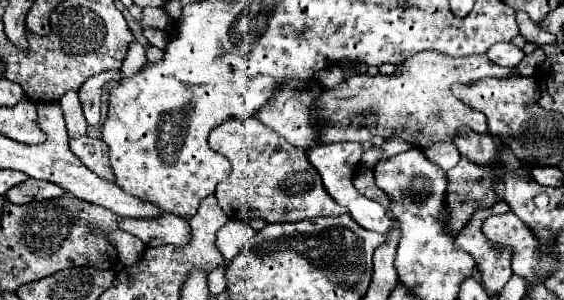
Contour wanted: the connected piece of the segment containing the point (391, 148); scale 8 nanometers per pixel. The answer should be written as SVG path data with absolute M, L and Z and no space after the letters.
M387 140L383 146L383 158L389 158L389 156L395 156L399 152L405 152L411 148L409 142L403 142L403 140Z

